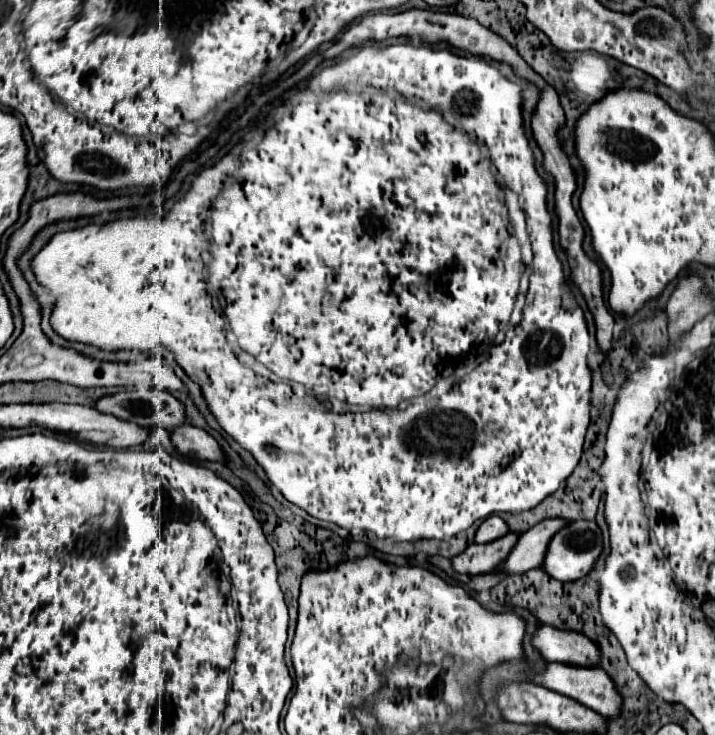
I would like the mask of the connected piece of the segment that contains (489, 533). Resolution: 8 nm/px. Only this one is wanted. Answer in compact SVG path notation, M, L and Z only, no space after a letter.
M490 515L490 517L478 527L478 531L476 531L476 543L490 543L490 541L506 535L508 529L510 529L510 527L508 527L508 523L506 523L502 517Z

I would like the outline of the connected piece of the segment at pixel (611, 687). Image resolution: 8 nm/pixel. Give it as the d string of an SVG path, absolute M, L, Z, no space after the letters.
M550 663L544 673L536 675L534 683L544 685L562 695L568 695L568 697L580 701L582 705L598 711L604 717L614 719L622 713L622 695L616 689L616 683L612 681L612 677L600 667L576 667L576 665L564 665L564 663Z

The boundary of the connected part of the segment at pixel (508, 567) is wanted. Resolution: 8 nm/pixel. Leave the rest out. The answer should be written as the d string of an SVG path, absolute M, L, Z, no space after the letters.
M554 517L554 519L544 519L540 525L534 525L532 529L524 531L520 541L508 555L508 561L504 561L498 567L498 571L504 571L508 575L518 575L518 573L526 573L526 569L540 567L544 563L548 543L552 541L552 537L570 523L572 521L568 519Z

